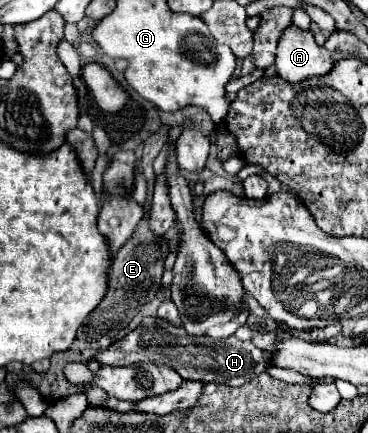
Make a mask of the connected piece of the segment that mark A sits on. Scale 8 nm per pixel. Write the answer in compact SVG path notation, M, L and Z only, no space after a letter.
M294 24L284 30L276 50L276 72L290 84L300 84L312 76L324 76L332 70L332 54L314 42L310 32Z

